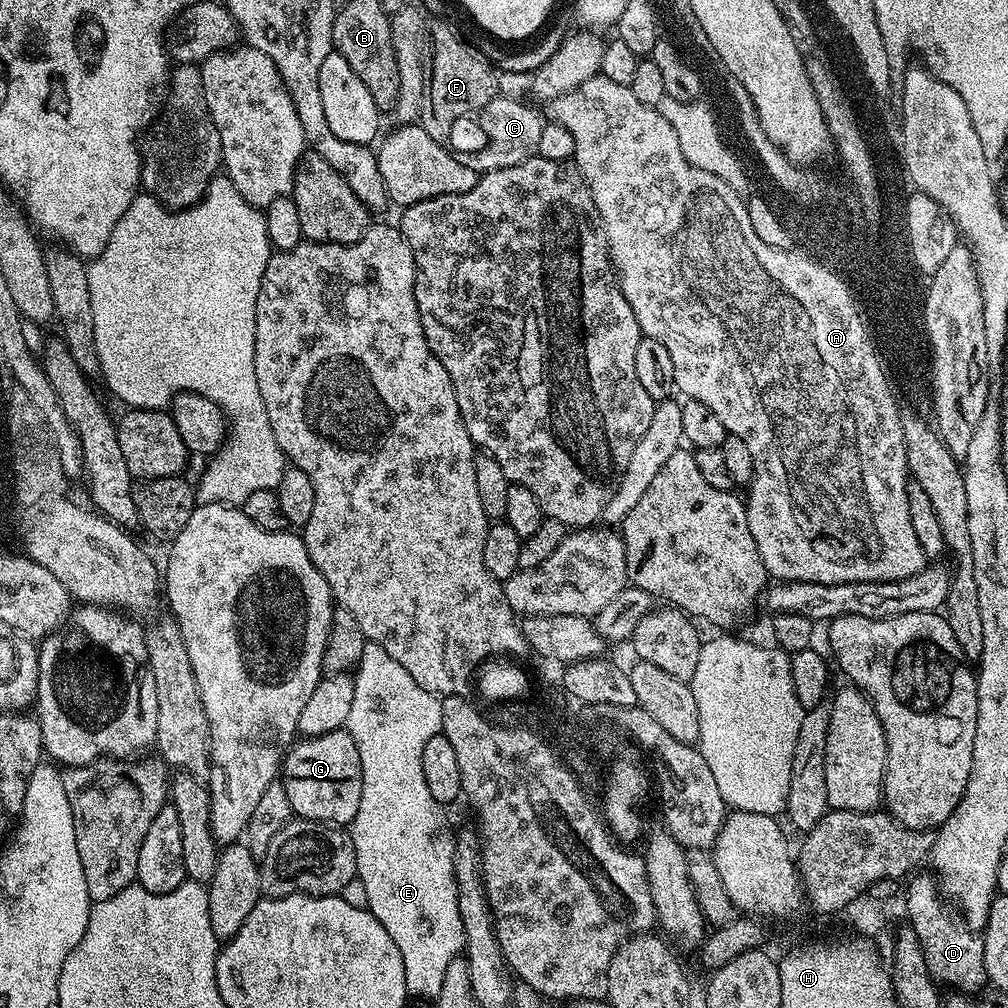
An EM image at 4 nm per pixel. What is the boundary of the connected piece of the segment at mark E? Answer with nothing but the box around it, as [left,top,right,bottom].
[346,642,465,1002]

